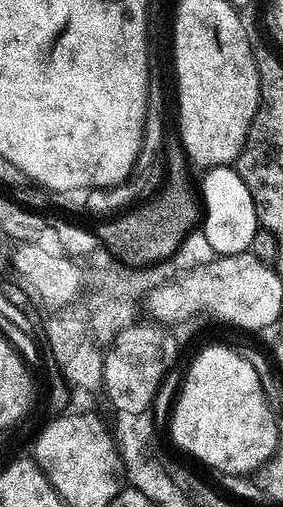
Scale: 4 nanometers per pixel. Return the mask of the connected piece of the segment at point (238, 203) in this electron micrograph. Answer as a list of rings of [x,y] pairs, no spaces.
[[[212,166],[204,174],[207,174],[203,186],[201,182],[201,206],[205,211],[201,229],[204,236],[219,256],[250,251],[250,242],[261,227],[253,196],[249,196],[249,188],[245,188],[245,180],[241,180],[238,170],[231,166]]]

